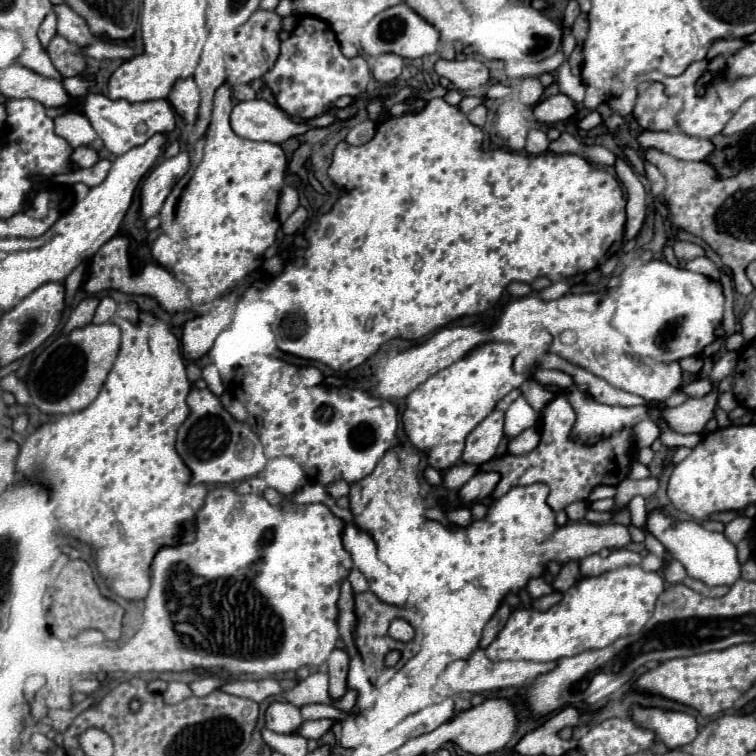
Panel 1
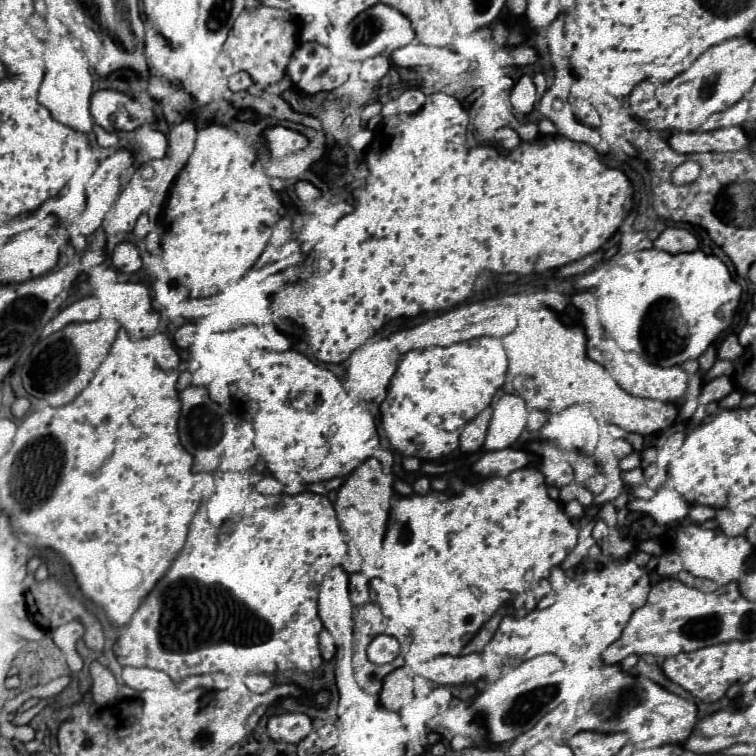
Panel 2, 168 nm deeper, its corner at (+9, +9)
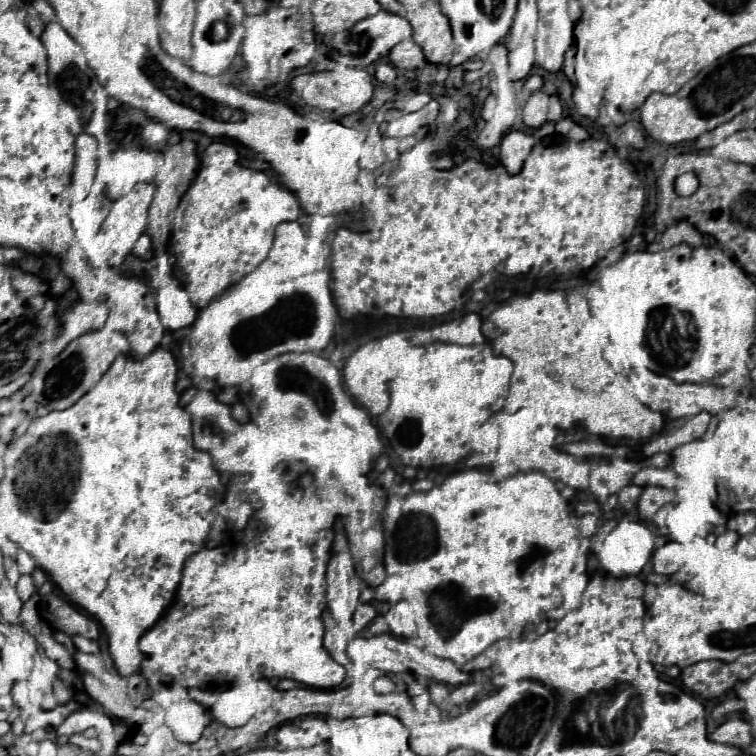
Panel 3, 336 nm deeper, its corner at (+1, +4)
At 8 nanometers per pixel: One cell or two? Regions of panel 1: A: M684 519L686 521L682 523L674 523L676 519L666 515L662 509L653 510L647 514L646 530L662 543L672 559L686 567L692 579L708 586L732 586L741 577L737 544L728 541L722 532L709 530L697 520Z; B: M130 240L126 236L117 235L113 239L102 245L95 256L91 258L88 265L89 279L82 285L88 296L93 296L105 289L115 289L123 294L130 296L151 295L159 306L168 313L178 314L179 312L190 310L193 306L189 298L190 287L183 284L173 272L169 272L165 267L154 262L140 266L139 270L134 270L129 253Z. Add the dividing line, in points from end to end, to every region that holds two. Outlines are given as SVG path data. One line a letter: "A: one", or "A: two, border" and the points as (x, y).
A: one
B: one

